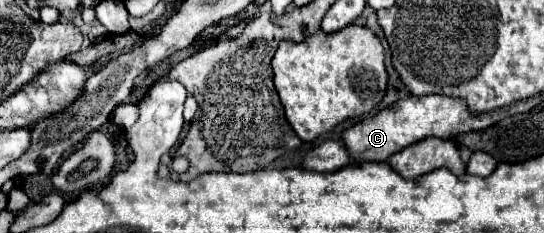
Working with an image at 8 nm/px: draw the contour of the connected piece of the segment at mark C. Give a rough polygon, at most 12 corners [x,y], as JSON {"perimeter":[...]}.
{"perimeter":[[410,96],[342,136],[352,160],[386,162],[428,136],[484,130],[450,96]]}

